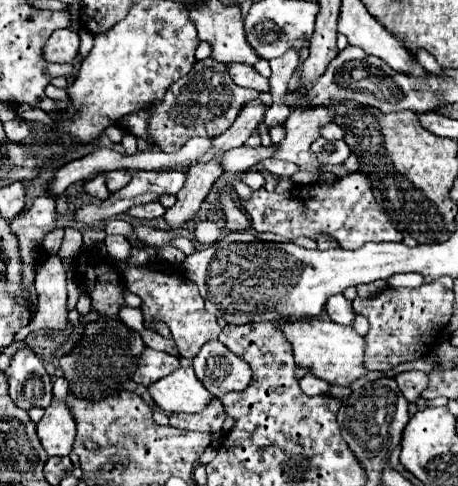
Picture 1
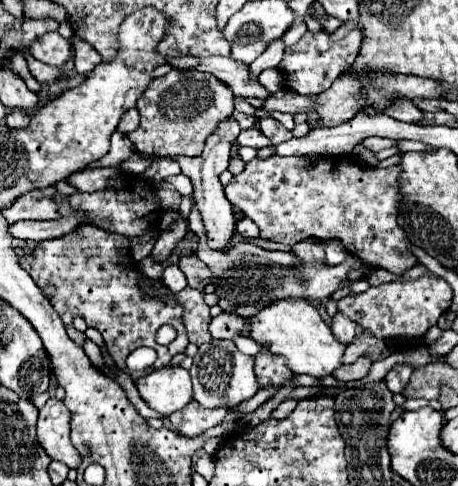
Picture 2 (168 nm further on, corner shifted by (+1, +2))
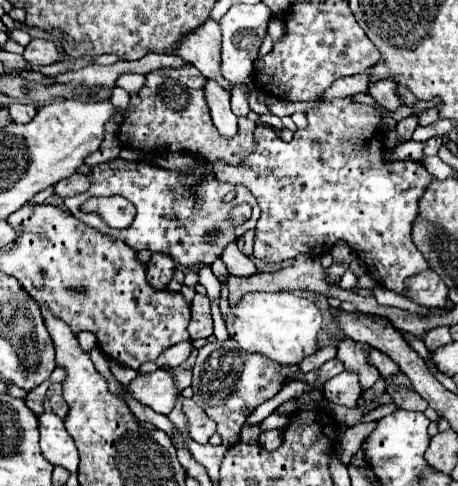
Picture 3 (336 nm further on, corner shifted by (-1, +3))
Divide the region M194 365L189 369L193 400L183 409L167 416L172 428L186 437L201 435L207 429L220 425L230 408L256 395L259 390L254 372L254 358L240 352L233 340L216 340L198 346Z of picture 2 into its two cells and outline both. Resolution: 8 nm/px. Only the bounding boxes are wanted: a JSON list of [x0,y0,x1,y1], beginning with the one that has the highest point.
[[189,340,259,408],[167,400,229,437]]

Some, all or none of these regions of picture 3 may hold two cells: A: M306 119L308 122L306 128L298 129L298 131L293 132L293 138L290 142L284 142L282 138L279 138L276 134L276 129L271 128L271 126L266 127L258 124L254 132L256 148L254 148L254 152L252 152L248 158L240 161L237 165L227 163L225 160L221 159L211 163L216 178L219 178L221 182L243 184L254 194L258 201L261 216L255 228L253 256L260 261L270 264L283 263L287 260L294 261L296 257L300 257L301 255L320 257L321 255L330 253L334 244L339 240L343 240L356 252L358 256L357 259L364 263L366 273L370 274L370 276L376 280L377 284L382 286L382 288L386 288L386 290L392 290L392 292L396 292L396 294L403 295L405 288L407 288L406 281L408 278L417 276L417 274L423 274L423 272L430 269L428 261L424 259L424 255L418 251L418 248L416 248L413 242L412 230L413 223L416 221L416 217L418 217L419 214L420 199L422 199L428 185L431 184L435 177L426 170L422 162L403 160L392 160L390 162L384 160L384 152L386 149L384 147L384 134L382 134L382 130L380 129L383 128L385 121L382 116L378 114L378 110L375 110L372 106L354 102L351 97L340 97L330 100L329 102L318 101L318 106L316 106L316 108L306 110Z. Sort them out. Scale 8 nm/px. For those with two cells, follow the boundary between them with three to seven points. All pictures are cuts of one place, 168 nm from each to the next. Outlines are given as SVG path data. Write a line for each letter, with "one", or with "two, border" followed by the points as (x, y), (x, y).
A: one

